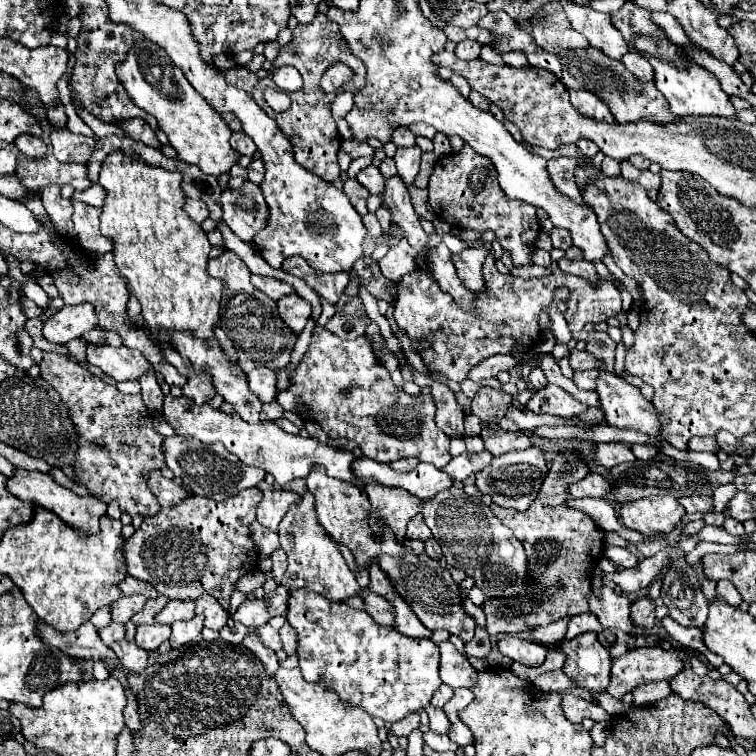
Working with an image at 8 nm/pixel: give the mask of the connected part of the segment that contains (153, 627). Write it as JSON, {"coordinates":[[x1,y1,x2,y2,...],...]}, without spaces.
{"coordinates":[[141,624,135,632,135,644,139,644,143,650,151,652,157,650,161,642,165,642,171,636,171,626,165,624]]}

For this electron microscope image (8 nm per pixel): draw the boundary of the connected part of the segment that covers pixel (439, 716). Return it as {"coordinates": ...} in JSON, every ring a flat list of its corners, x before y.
{"coordinates":[[429,704,429,706,425,708,425,712,427,712,427,714,429,714,429,718,431,718,429,728,431,728,433,732,437,732,437,734,449,734,451,722,449,722,449,718,445,716,445,712,443,712,443,710,433,708,433,706]]}

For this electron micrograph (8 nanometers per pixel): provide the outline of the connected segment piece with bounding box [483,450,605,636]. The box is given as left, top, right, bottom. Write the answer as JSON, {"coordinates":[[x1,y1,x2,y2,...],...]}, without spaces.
{"coordinates":[[577,450,567,452,555,452,553,460,549,462,549,472,545,476,545,482,533,500,533,504,525,512,515,510,503,510,497,504,491,504,491,512,513,530,513,534,523,542,525,552,529,556,529,574,537,582,539,588,551,588,561,586,561,590,555,592,547,602,543,602,539,596,523,596,523,598,503,598,503,600,487,600,483,610,487,616,487,632,491,636,497,634,519,634,535,626,551,624,567,614,583,614,589,610,587,594,591,590,591,574,599,560,603,558,605,550,605,532,595,524,595,520,579,512,577,508,569,508,567,500,573,496,567,494,567,486,571,482,579,482,589,474,587,462,579,456]]}

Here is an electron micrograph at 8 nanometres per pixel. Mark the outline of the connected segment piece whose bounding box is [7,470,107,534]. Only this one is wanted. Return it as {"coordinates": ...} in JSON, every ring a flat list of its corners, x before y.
{"coordinates":[[15,470,15,476,7,482,7,490,21,498,23,502,31,502,35,506,41,506,53,514,57,514,65,524,69,524,73,530,79,530,83,534,97,534,99,532,99,518,105,514,107,506,99,502,93,496,77,496,73,490,57,484,49,474,43,472,29,472,29,470]]}

